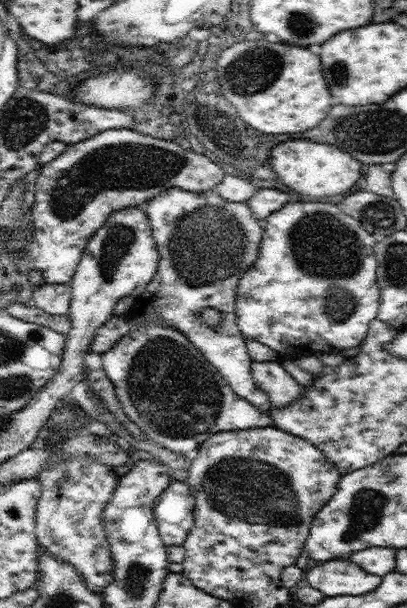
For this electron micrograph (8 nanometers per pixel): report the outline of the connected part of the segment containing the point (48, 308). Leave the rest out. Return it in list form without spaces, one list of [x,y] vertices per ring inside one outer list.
[[[43,283],[34,287],[30,304],[41,308],[52,316],[66,316],[69,314],[71,303],[71,283],[48,284]]]

